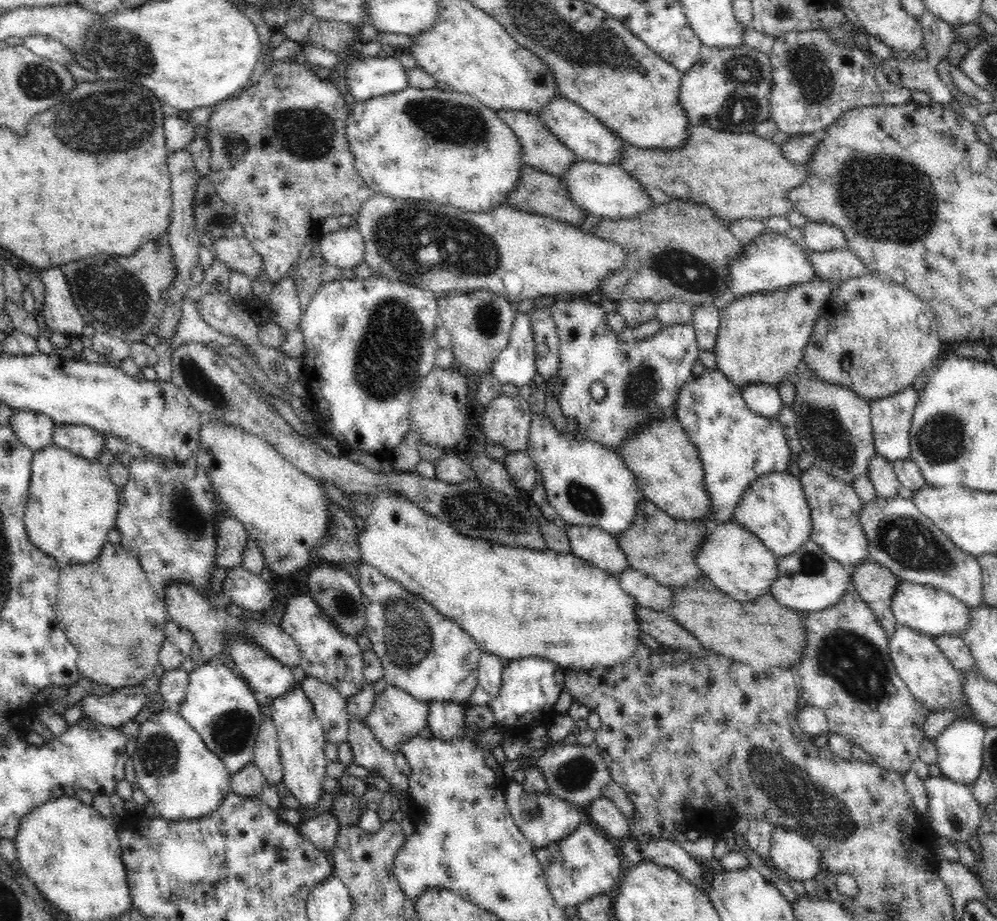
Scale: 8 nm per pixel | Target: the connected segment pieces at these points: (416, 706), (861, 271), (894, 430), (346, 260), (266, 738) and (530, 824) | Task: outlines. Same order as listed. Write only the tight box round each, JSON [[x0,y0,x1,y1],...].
[[365,685,429,754],[808,249,880,285],[871,387,919,462],[315,226,364,269],[252,715,283,785],[505,780,586,848]]

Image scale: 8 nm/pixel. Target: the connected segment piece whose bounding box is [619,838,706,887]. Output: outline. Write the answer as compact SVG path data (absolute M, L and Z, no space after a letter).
M623 839L620 842L620 852L623 852L623 867L628 868L642 861L652 861L660 867L674 869L680 876L694 885L704 884L704 864L689 854L673 839L646 840Z

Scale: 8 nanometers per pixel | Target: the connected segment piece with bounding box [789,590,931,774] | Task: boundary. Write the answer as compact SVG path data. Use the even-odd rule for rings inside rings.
M852 590L830 610L800 613L806 617L808 648L802 656L803 662L789 668L795 676L800 698L804 698L808 705L825 712L830 734L838 734L850 744L856 744L882 768L906 773L910 770L912 761L919 757L920 743L925 737L923 727L931 712L899 677L889 652L889 636L870 605L858 592Z

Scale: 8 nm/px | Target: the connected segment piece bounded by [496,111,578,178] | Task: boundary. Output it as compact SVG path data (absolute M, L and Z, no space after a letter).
M496 111L496 115L506 121L510 125L512 132L515 132L515 135L519 137L526 166L562 178L578 162L578 156L559 137L555 136L555 133L538 118L538 115L524 111Z

